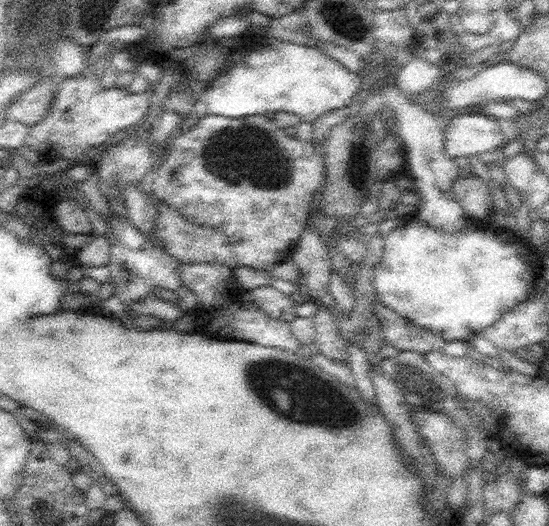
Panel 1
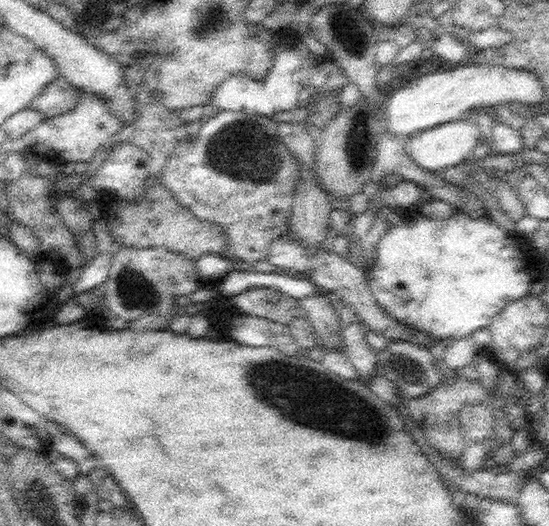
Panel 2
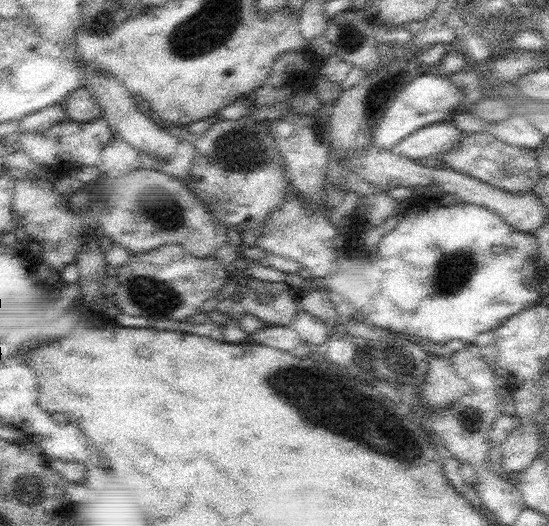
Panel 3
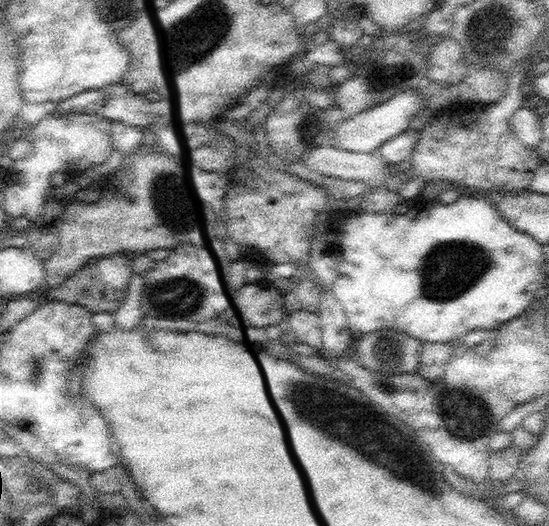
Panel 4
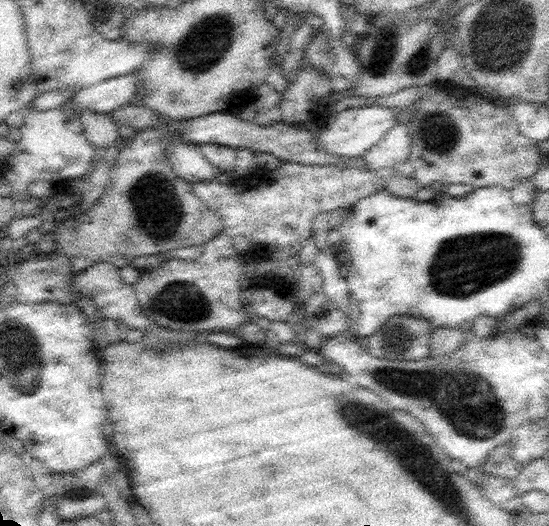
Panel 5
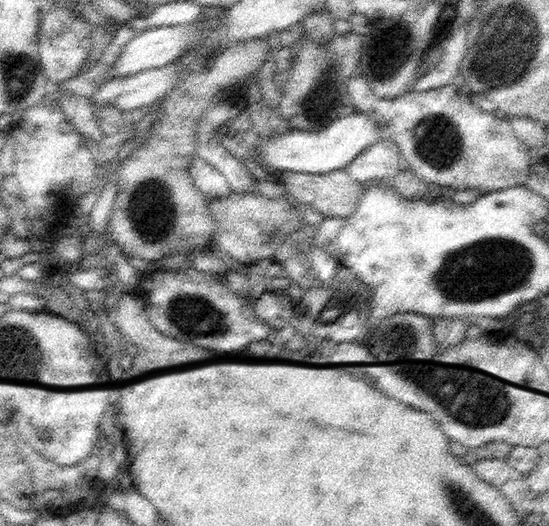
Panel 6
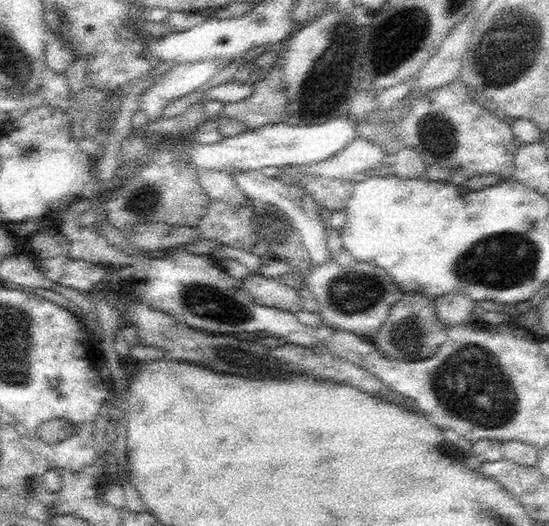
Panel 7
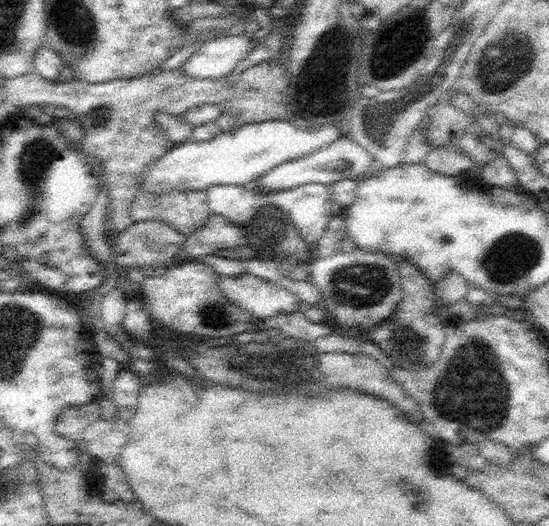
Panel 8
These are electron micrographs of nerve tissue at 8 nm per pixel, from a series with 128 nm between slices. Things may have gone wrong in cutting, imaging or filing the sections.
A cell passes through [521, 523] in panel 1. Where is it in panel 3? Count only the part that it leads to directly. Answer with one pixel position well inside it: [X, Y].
[537, 484]

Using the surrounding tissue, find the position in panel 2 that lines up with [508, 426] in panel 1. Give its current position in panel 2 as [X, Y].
[508, 428]

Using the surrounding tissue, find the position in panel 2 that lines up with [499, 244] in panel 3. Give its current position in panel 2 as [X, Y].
[498, 246]

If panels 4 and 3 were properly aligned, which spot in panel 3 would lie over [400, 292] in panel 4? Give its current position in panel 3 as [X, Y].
[409, 289]

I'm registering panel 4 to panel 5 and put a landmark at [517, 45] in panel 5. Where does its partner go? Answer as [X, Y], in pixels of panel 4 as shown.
[509, 48]

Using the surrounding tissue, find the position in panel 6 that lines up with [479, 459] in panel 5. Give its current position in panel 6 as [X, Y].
[479, 450]

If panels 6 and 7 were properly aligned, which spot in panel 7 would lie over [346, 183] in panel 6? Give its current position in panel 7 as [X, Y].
[343, 176]

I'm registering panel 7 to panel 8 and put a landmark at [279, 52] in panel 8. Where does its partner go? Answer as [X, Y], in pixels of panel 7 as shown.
[279, 57]

